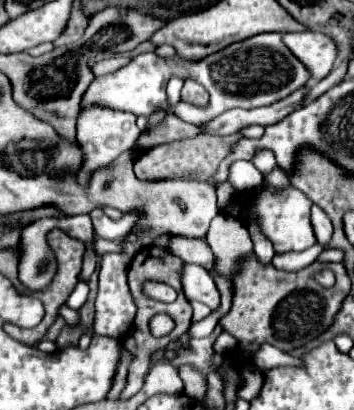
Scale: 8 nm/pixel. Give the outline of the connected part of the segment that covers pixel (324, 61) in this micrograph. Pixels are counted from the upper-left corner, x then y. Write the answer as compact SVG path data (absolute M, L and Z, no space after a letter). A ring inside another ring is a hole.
M295 32L295 34L283 34L283 44L309 68L309 74L313 80L323 80L335 62L335 42L323 34L315 32Z

